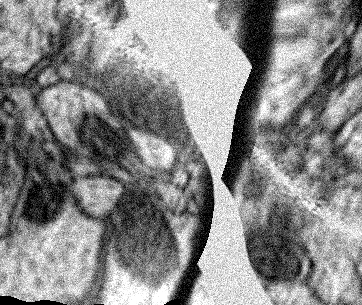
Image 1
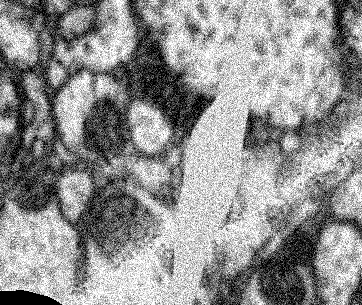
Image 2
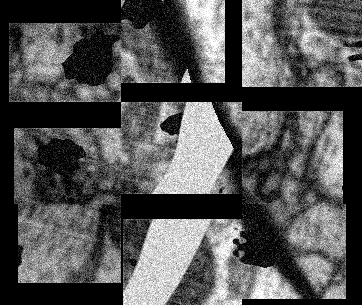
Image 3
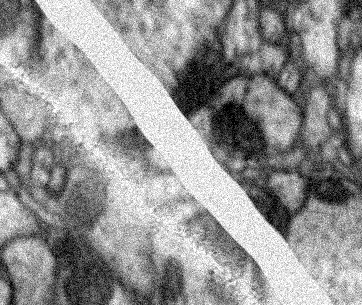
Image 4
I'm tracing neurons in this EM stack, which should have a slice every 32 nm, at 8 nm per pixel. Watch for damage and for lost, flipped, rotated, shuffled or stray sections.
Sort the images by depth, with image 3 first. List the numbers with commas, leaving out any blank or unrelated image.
3, 1, 4, 2

